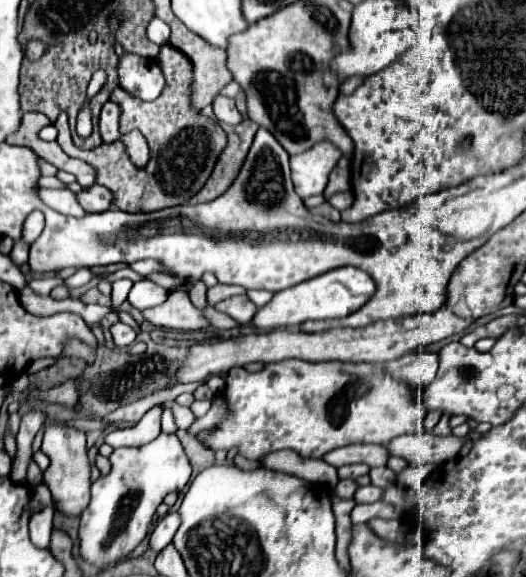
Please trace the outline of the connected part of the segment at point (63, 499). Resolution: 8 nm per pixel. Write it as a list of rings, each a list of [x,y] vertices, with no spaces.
[[[56,419],[46,421],[46,433],[42,441],[42,451],[48,455],[50,465],[44,471],[44,483],[52,493],[52,507],[68,517],[80,517],[80,513],[90,503],[90,461],[86,455],[86,435],[84,431],[60,425]]]

